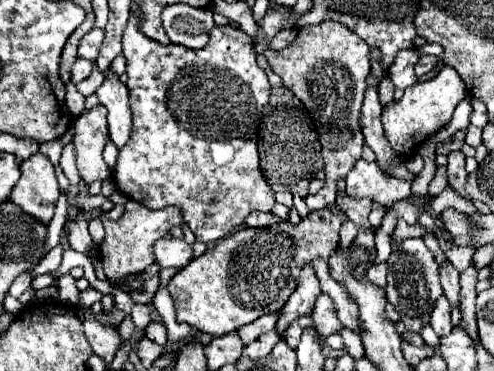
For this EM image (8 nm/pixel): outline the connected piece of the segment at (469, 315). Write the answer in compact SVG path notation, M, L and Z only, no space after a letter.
M470 264L460 274L460 306L462 306L462 326L464 330L478 340L478 328L476 328L476 276L478 270L474 264Z

